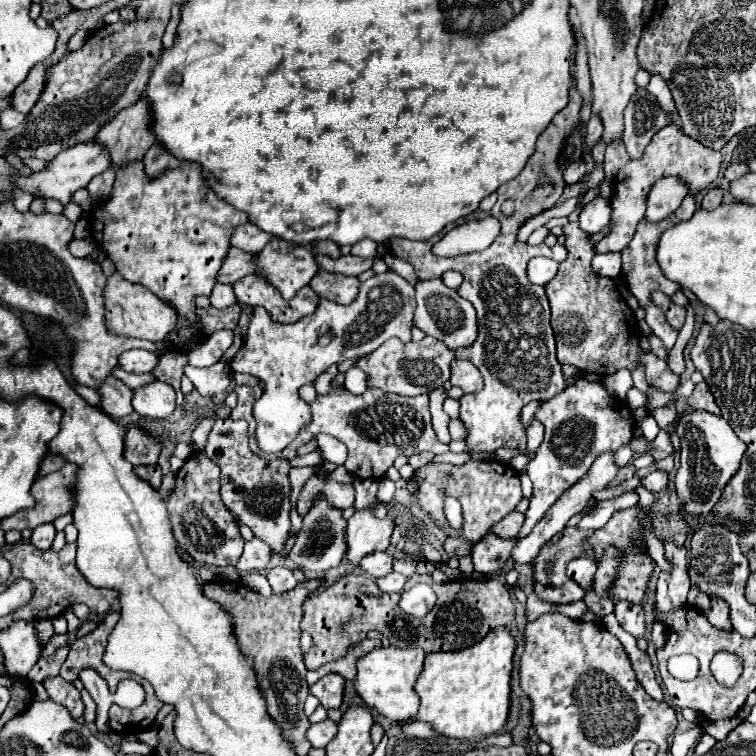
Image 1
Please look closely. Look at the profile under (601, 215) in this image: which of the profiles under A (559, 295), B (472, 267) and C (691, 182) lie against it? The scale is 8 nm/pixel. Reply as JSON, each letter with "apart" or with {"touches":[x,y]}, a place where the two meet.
{"A":{"touches":[583,229]},"B":"apart","C":{"touches":[611,208]}}

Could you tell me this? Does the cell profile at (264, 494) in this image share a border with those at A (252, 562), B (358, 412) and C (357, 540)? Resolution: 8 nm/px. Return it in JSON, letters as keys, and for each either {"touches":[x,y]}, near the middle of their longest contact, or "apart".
{"A":{"touches":[263,539]},"B":{"touches":[282,457]},"C":"apart"}

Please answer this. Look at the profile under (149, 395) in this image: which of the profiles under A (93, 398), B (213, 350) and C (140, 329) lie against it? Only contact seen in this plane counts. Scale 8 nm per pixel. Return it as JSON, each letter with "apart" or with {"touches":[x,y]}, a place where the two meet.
{"A":"apart","B":"apart","C":"apart"}

